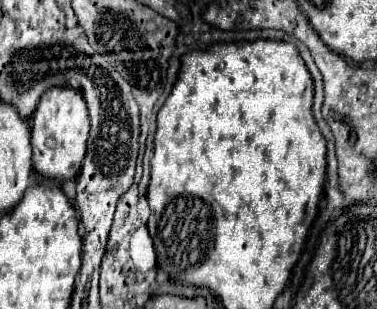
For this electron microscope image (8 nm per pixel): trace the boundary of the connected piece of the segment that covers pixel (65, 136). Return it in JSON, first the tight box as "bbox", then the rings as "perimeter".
{"bbox":[31,87,89,179],"perimeter":[[[53,87],[45,95],[31,119],[31,147],[33,167],[49,179],[75,179],[85,157],[85,143],[89,135],[89,113],[81,93],[69,87]]]}

